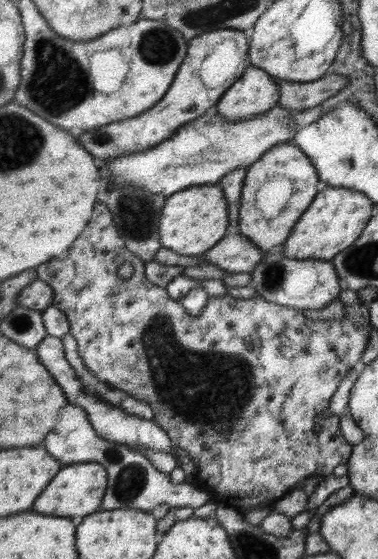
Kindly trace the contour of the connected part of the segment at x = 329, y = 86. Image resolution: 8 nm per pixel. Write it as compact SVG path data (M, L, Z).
M328 72L323 74L319 79L308 82L294 82L289 80L276 80L276 82L277 90L279 90L276 105L281 106L281 108L287 108L287 110L304 110L315 107L321 101L325 101L328 97L335 95L337 91L347 85L347 78Z

